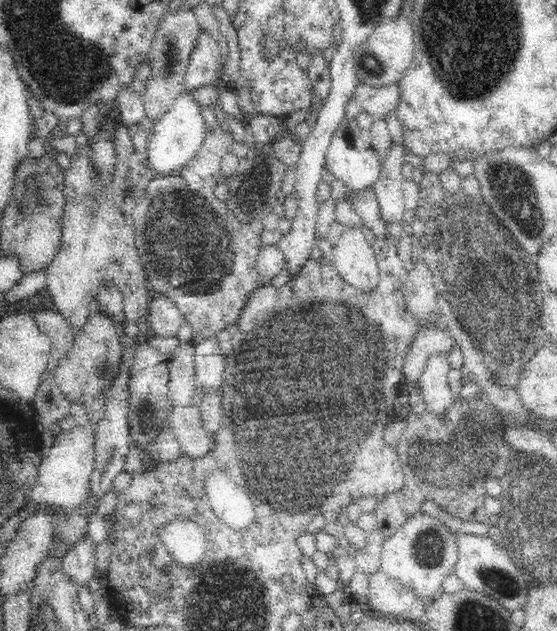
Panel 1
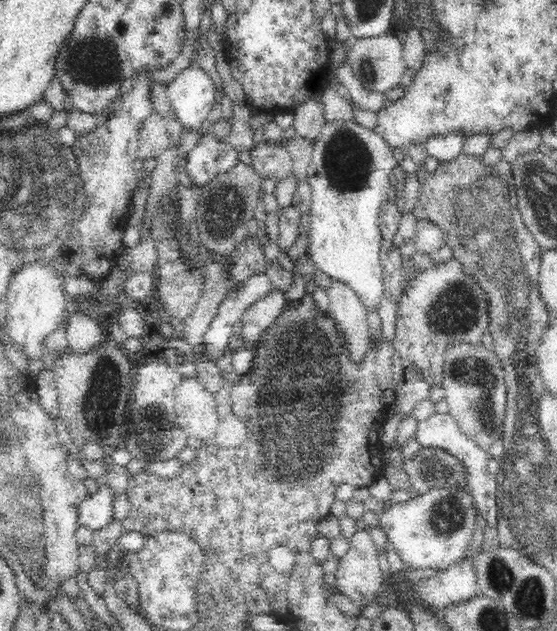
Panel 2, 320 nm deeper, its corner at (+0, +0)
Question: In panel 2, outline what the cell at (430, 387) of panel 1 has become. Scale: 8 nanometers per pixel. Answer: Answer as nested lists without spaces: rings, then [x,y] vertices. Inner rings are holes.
[[[433,412],[428,418],[418,421],[415,435],[418,443],[423,447],[442,448],[464,461],[464,467],[468,467],[468,485],[472,489],[474,504],[483,518],[486,519],[487,524],[492,528],[496,528],[498,510],[495,494],[497,493],[497,480],[491,472],[487,471],[489,463],[487,451],[480,448],[460,430],[456,419],[449,412],[445,416]]]

